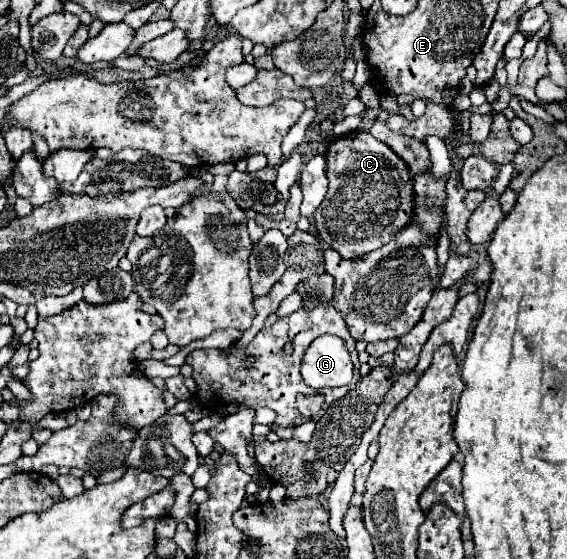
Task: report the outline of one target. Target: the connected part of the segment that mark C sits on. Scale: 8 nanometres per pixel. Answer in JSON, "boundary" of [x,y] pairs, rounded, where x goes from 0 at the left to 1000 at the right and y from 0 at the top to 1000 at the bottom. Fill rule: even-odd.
{"boundary":[[[630,231],[594,245],[573,274],[580,342],[556,381],[556,406],[605,463],[626,463],[697,424],[732,377],[728,317],[718,292],[654,238]]]}

